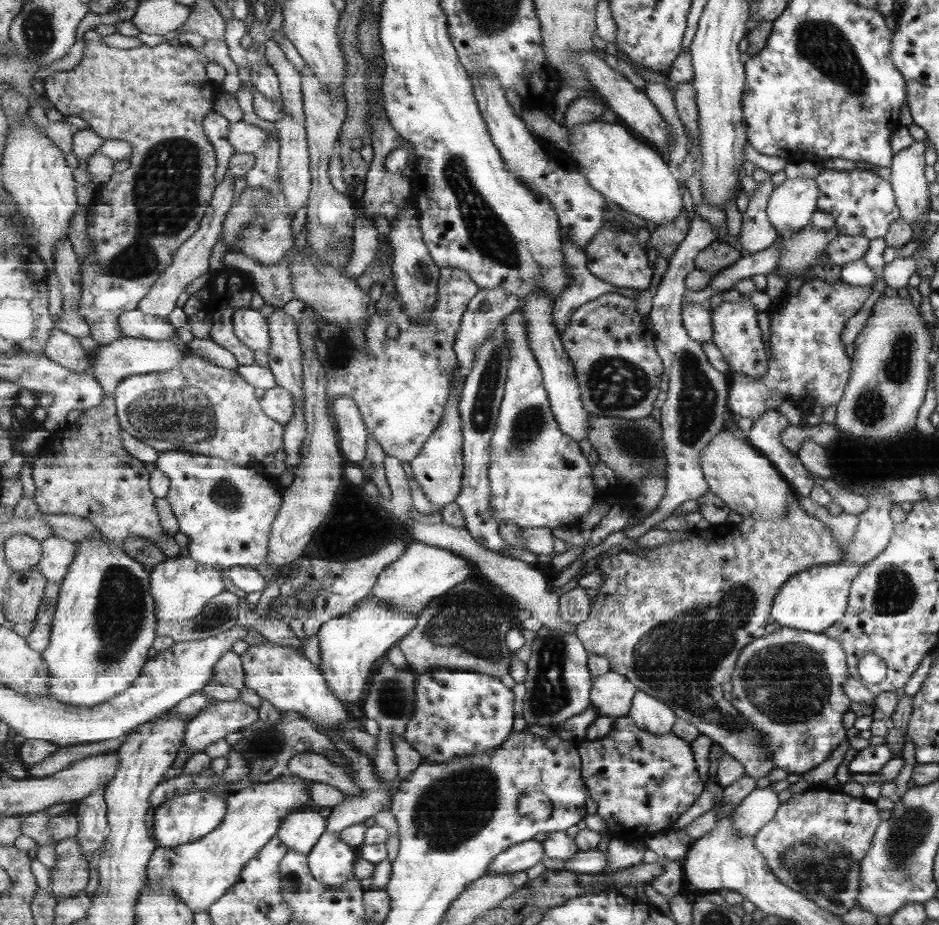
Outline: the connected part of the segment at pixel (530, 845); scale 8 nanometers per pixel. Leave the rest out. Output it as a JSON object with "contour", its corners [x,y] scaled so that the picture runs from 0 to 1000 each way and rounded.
{"contour":[[[560,908],[559,910],[547,912],[536,920],[522,934],[518,945],[546,945],[568,938],[572,932],[580,928],[580,918],[577,910],[572,908]]]}

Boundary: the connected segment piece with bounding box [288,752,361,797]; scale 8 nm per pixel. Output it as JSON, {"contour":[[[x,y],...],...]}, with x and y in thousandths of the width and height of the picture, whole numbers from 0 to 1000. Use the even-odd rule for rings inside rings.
{"contour":[[[325,813],[313,818],[307,826],[308,837],[321,840],[327,845],[344,846],[359,852],[365,858],[374,862],[384,859],[382,848],[353,822],[342,815]]]}

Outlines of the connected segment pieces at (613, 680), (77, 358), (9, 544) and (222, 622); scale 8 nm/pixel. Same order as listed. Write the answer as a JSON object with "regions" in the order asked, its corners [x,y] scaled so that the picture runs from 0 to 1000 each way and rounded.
{"regions":[[[[649,725],[633,734],[628,761],[639,770],[639,774],[655,778],[671,772],[678,747],[679,741],[662,728]]],[[[63,354],[54,360],[48,384],[54,387],[54,390],[61,390],[71,398],[79,399],[80,402],[97,402],[98,382],[86,374],[84,365],[66,359]]],[[[30,577],[13,579],[5,588],[6,603],[15,618],[28,618],[40,612],[46,604],[44,585]]],[[[241,638],[228,644],[218,659],[203,670],[168,670],[167,684],[168,688],[181,688],[187,695],[227,690],[253,676],[255,661],[256,646]]]]}

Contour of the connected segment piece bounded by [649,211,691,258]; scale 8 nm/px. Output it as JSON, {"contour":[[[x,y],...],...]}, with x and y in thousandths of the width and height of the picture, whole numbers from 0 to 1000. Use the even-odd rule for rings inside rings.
{"contour":[[[727,228],[726,232],[719,236],[715,242],[705,242],[694,250],[691,264],[703,277],[716,279],[735,249],[734,234]]]}

